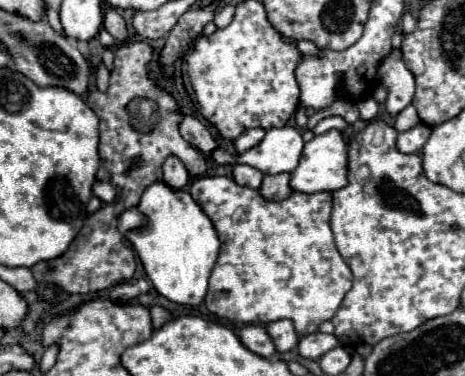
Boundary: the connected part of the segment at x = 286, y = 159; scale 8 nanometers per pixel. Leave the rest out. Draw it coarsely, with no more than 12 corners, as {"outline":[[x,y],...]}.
{"outline":[[291,126],[269,128],[243,154],[217,148],[217,164],[255,166],[263,174],[295,170],[303,150]]}

